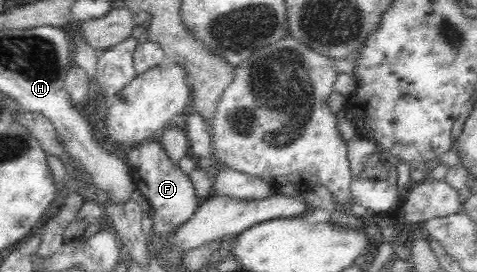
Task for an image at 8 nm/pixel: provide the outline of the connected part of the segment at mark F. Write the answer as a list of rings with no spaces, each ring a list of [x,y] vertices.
[[[157,138],[128,148],[124,156],[134,184],[151,205],[153,230],[156,233],[168,233],[170,229],[182,225],[192,217],[192,213],[198,207],[194,186],[189,177],[179,169],[178,163],[170,161],[169,155]]]

